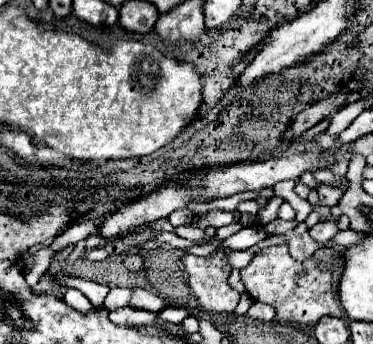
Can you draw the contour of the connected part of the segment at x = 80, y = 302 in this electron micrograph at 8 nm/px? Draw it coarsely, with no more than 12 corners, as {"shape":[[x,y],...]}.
{"shape":[[69,288],[63,300],[75,310],[87,312],[93,304],[79,290]]}

